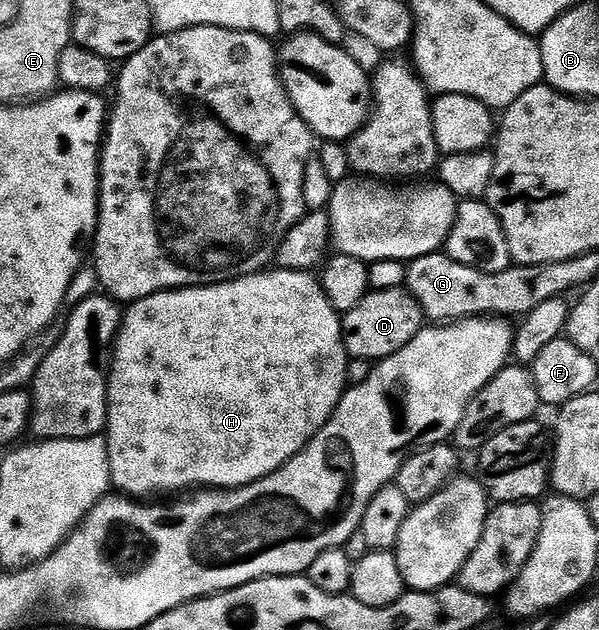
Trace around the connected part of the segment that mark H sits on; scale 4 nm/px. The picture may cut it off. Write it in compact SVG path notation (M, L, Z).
M263 270L252 276L241 276L239 280L226 280L223 284L157 292L143 300L134 300L125 309L108 369L108 422L104 433L110 455L110 479L119 493L131 498L150 498L153 492L174 492L193 484L206 484L202 486L210 490L242 488L284 466L325 426L348 387L348 353L342 340L339 313L326 301L321 283L312 277L310 272Z

